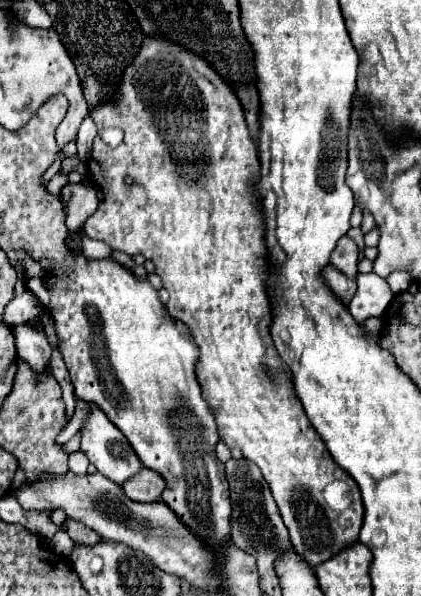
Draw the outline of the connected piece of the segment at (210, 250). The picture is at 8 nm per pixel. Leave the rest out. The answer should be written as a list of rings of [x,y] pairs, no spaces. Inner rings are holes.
[[[147,36],[143,40],[141,50],[133,58],[133,62],[123,70],[113,96],[109,100],[103,100],[101,104],[97,104],[91,118],[97,124],[97,128],[111,128],[111,126],[123,128],[125,138],[117,148],[107,146],[99,136],[95,136],[95,140],[93,140],[93,150],[91,150],[91,158],[89,158],[87,166],[89,166],[89,172],[95,180],[95,184],[103,190],[105,200],[99,204],[97,212],[93,216],[89,216],[89,220],[85,222],[85,226],[83,226],[85,234],[89,238],[107,242],[113,250],[119,250],[125,254],[143,254],[147,260],[151,260],[155,264],[155,272],[161,276],[163,286],[169,292],[167,308],[169,308],[171,316],[189,328],[191,336],[195,338],[195,342],[201,350],[201,358],[197,362],[197,376],[199,376],[199,382],[203,386],[205,398],[211,404],[211,410],[215,414],[221,440],[231,448],[241,448],[243,456],[259,466],[259,470],[263,472],[263,478],[269,484],[269,488],[275,496],[275,502],[281,510],[281,516],[283,516],[283,522],[289,530],[289,538],[291,538],[293,548],[297,552],[301,552],[301,556],[305,556],[305,560],[309,560],[311,566],[317,566],[317,564],[333,558],[343,548],[359,542],[359,530],[363,524],[363,502],[361,502],[361,494],[359,494],[359,488],[353,482],[353,478],[343,468],[337,468],[337,464],[333,464],[333,458],[329,456],[329,452],[325,452],[323,440],[317,436],[317,432],[313,432],[313,426],[309,424],[309,420],[301,408],[301,402],[297,400],[297,396],[293,392],[293,378],[289,378],[289,368],[285,368],[285,362],[277,356],[277,350],[275,350],[271,334],[269,334],[271,308],[269,308],[269,296],[267,296],[267,286],[265,286],[265,278],[267,278],[267,274],[265,274],[267,256],[265,256],[265,246],[263,246],[265,232],[263,232],[261,210],[259,210],[255,196],[251,192],[251,184],[257,180],[257,172],[255,172],[257,170],[257,146],[247,130],[247,122],[245,122],[243,106],[241,106],[239,98],[235,96],[233,88],[229,88],[229,84],[217,74],[215,68],[211,68],[211,64],[205,58],[189,52],[187,48],[183,48],[171,40]],[[125,176],[133,176],[135,184],[127,184]],[[333,480],[345,480],[351,488],[353,502],[345,512],[337,512],[337,510],[329,508],[325,498],[323,498],[323,488]]]

